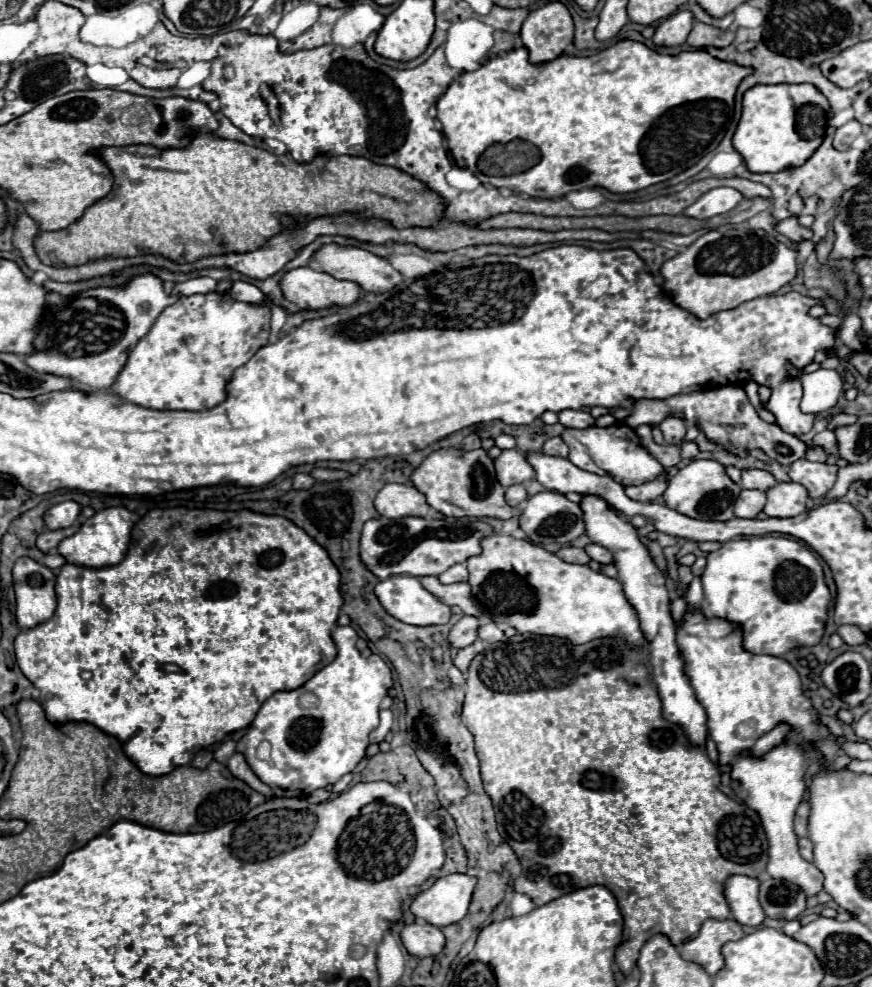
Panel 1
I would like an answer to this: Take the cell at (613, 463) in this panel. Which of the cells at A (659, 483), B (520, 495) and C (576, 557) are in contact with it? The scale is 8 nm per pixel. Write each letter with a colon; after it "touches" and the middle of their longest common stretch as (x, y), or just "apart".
A: touches (647, 481)
B: apart
C: apart

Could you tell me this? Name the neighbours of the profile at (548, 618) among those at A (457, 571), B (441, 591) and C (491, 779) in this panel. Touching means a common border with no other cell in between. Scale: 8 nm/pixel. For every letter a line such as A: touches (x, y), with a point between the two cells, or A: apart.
A: touches (467, 572)
B: touches (478, 606)
C: touches (583, 643)

